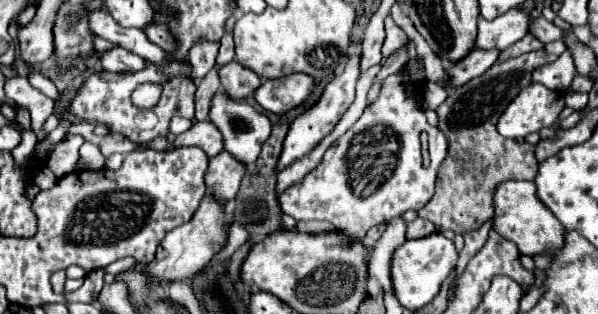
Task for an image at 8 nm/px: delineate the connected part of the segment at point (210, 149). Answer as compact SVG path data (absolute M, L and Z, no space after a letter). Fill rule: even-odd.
M195 122L187 132L175 136L175 146L199 146L209 158L223 152L223 136L211 122Z

